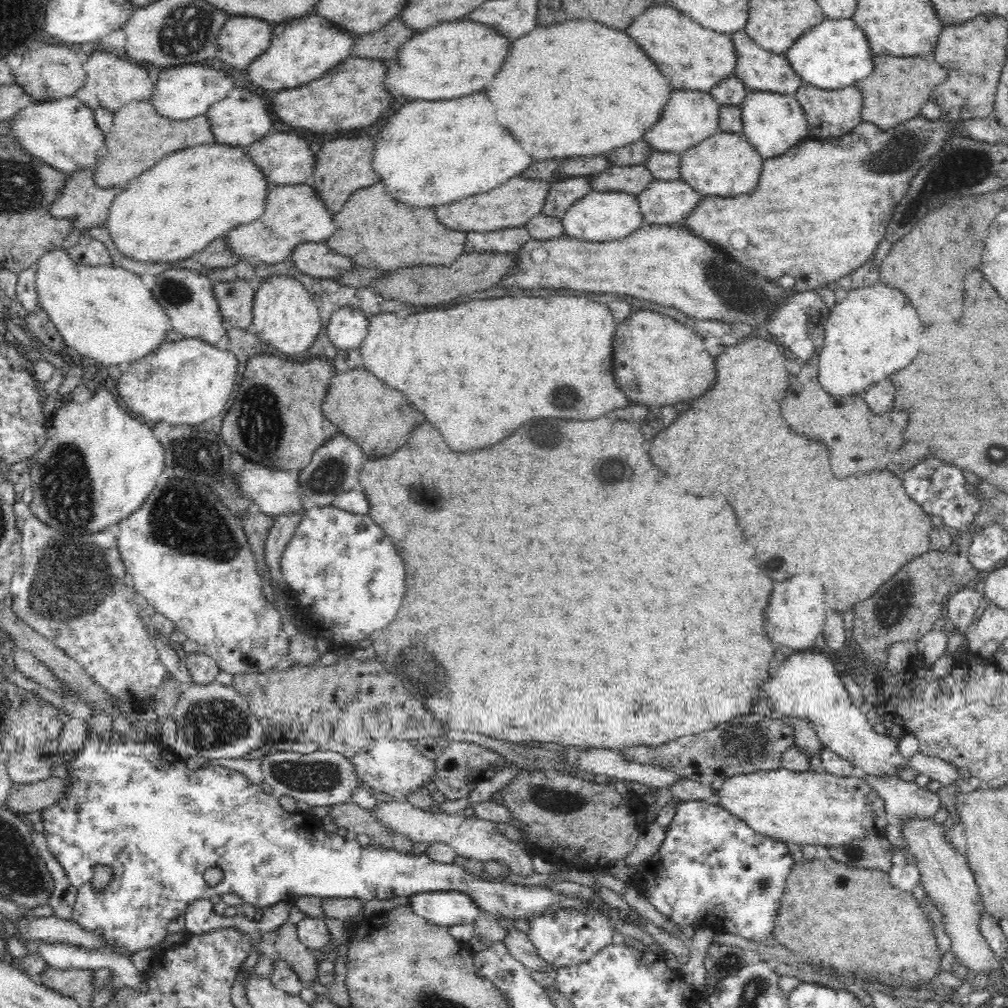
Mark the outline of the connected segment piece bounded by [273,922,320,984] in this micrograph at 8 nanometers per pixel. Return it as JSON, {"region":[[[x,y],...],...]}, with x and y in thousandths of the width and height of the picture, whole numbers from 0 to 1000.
{"region":[[[288,915],[280,917],[271,938],[276,946],[276,952],[286,953],[302,976],[315,973],[317,953],[313,952],[312,944],[298,934],[294,917]]]}

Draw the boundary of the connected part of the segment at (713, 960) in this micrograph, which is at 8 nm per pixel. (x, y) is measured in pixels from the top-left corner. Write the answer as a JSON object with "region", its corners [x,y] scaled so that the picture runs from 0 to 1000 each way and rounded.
{"region":[[[708,936],[699,950],[701,968],[712,973],[732,967],[740,957],[738,942],[730,938]]]}

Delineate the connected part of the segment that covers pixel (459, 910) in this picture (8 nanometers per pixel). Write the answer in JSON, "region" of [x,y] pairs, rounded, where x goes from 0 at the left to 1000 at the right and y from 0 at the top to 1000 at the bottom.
{"region":[[[446,883],[415,886],[405,891],[409,905],[435,920],[469,917],[477,903],[462,887]]]}

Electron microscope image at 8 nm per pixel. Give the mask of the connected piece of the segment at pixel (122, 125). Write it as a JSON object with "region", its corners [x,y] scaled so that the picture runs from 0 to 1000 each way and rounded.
{"region":[[[148,99],[129,101],[120,105],[115,112],[112,112],[110,128],[102,136],[101,153],[98,154],[91,168],[93,183],[104,188],[124,185],[130,177],[137,175],[143,169],[147,169],[149,165],[153,165],[153,161],[159,161],[161,157],[170,151],[183,149],[194,144],[213,142],[212,134],[209,132],[208,124],[203,114],[188,117],[185,120],[169,119],[159,115]]]}

